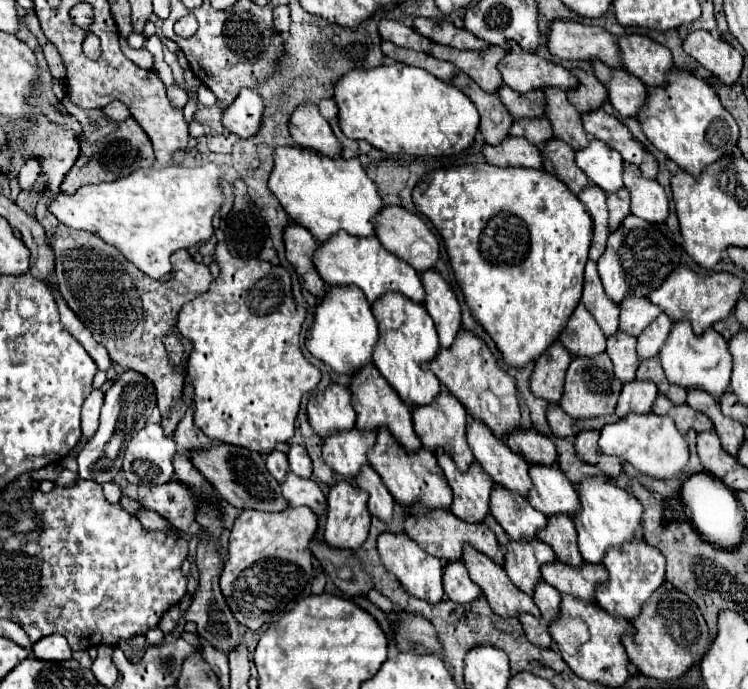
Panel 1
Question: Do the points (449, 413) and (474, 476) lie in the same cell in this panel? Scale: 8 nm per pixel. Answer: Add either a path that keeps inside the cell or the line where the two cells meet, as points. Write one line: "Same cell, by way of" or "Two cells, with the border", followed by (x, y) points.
Two cells, with the border (435, 452), (435, 449), (443, 448), (453, 458), (455, 465), (463, 471), (466, 471), (467, 467), (471, 466), (475, 459)

